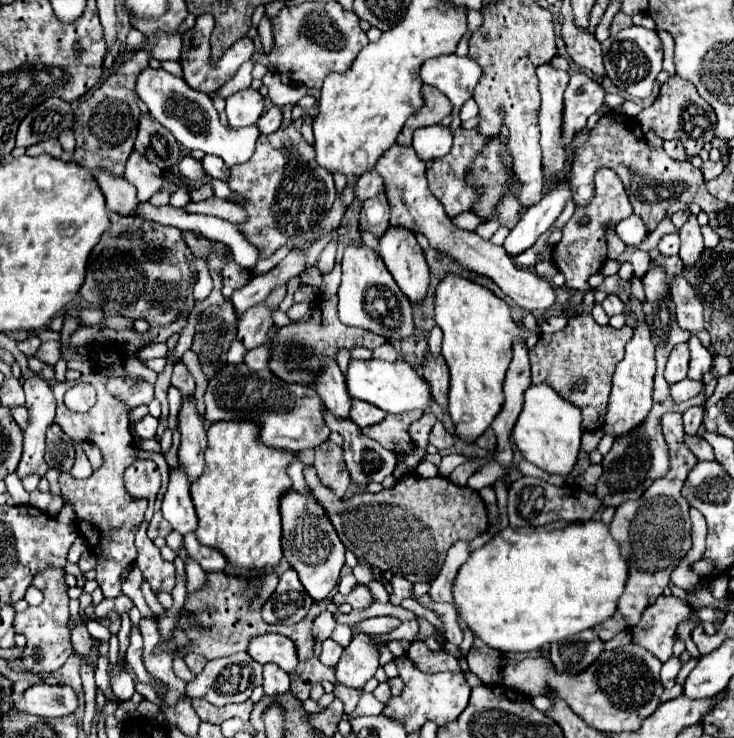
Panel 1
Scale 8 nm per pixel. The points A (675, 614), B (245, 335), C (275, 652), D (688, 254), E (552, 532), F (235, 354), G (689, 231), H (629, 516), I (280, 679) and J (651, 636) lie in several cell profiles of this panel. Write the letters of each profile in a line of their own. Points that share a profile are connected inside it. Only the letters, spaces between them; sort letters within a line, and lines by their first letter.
A J
B
C
D G
E
F
H
I

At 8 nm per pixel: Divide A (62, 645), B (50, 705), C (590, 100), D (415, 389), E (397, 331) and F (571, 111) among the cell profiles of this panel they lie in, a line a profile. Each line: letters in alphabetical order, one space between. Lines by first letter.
A
B
C F
D
E

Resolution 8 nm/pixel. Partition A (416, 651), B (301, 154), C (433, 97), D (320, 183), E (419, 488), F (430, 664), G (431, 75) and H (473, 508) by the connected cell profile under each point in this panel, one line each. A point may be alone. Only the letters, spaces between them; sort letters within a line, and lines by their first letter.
A F
B D
C
E H
G

